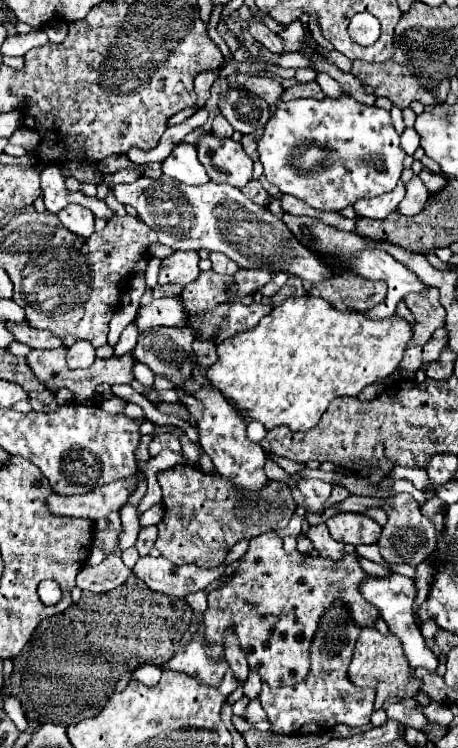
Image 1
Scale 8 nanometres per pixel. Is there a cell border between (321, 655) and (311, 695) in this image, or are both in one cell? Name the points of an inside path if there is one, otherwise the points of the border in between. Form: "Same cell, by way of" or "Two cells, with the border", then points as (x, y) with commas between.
Same cell, by way of (318, 677)

